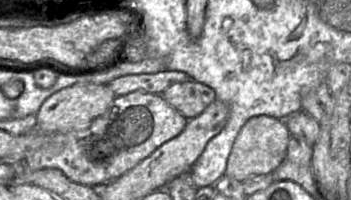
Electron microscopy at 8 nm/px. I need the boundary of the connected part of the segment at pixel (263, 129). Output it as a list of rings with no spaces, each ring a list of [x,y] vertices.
[[[266,115],[250,118],[235,139],[227,160],[225,175],[243,182],[250,176],[272,173],[286,158],[290,136],[284,120]]]

